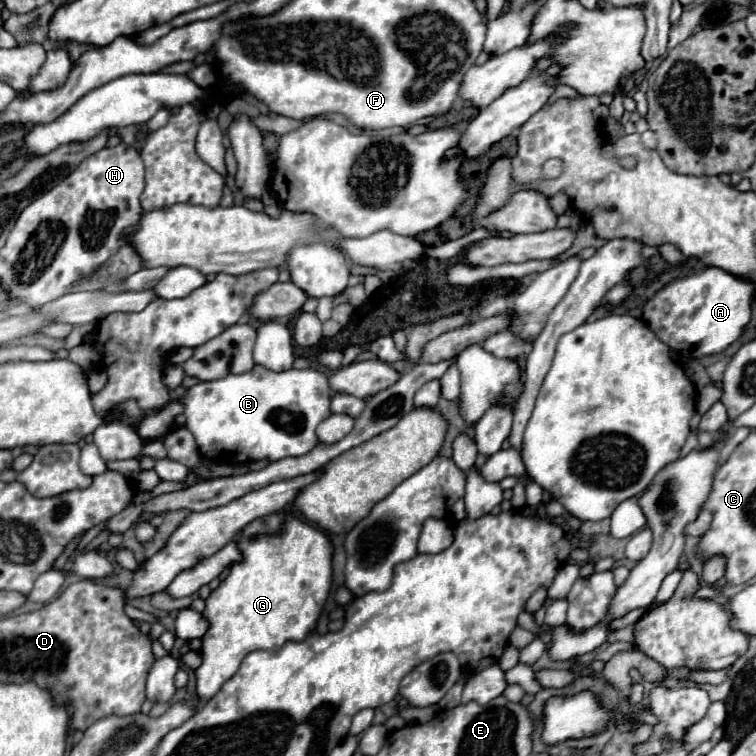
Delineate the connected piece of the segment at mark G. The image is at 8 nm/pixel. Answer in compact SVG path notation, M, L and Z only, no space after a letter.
M272 513L248 523L238 539L238 549L242 551L242 561L230 567L228 577L206 599L204 617L210 621L210 629L202 637L202 665L196 669L196 693L200 699L214 697L234 671L238 671L248 653L256 649L278 649L286 641L302 641L314 631L330 591L332 545L328 537L290 513Z

